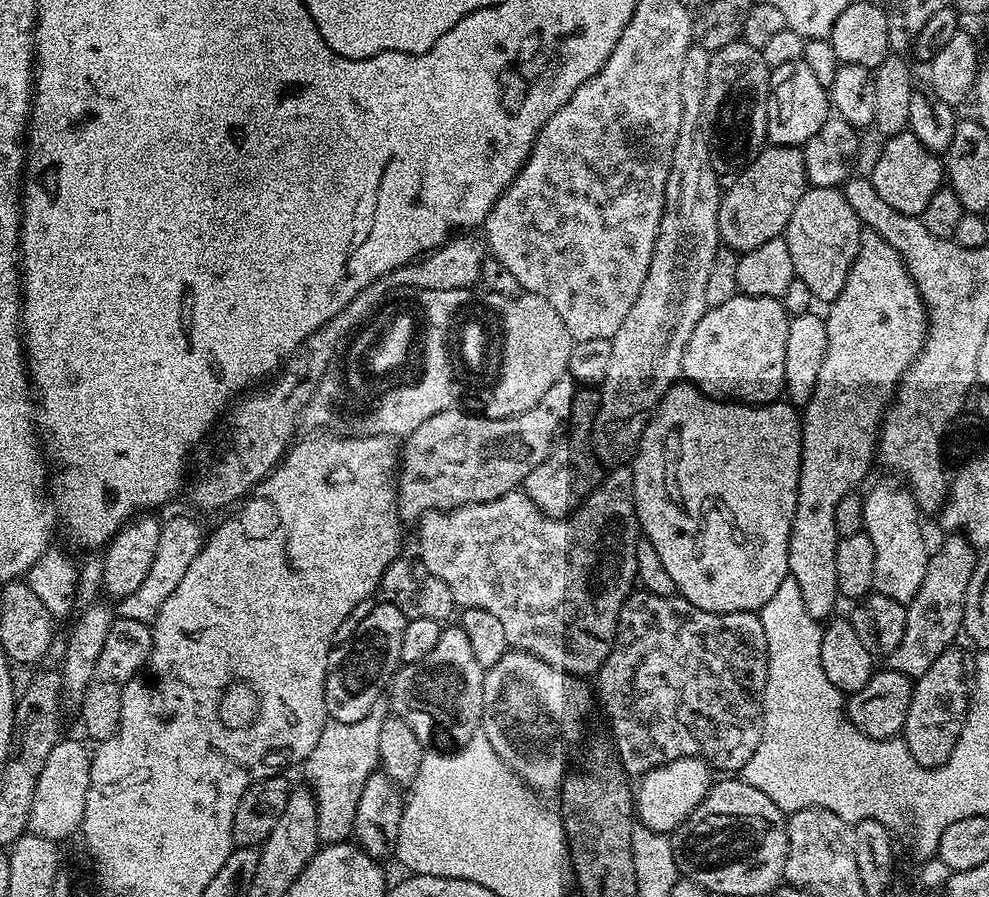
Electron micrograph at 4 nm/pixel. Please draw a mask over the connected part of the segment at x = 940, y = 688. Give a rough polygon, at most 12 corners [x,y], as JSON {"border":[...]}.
{"border":[[960,646],[915,677],[902,739],[922,766],[950,758],[968,717]]}

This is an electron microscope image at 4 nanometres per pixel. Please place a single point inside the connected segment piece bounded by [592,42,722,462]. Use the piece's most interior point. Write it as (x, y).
(646, 355)

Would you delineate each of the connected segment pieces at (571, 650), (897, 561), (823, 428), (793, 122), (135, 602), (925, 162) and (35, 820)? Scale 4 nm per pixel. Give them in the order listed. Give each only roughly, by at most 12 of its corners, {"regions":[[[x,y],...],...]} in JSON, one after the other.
{"regions":[[[631,467],[545,516],[427,512],[418,558],[513,649],[599,672],[636,580]],[[882,482],[864,501],[875,591],[908,605],[930,547],[916,498]],[[861,231],[802,408],[788,574],[835,613],[834,510],[928,334],[904,260]],[[804,59],[771,69],[769,145],[802,146],[830,118]],[[165,519],[146,578],[119,618],[151,625],[198,558],[205,529]],[[912,132],[883,141],[879,196],[919,216],[945,183],[941,157]],[[62,738],[34,786],[28,827],[63,842],[81,831],[92,757]]]}

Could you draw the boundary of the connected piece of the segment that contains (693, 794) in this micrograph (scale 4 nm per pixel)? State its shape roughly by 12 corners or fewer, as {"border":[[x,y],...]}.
{"border":[[684,756],[634,788],[645,828],[671,834],[708,793],[709,765]]}

